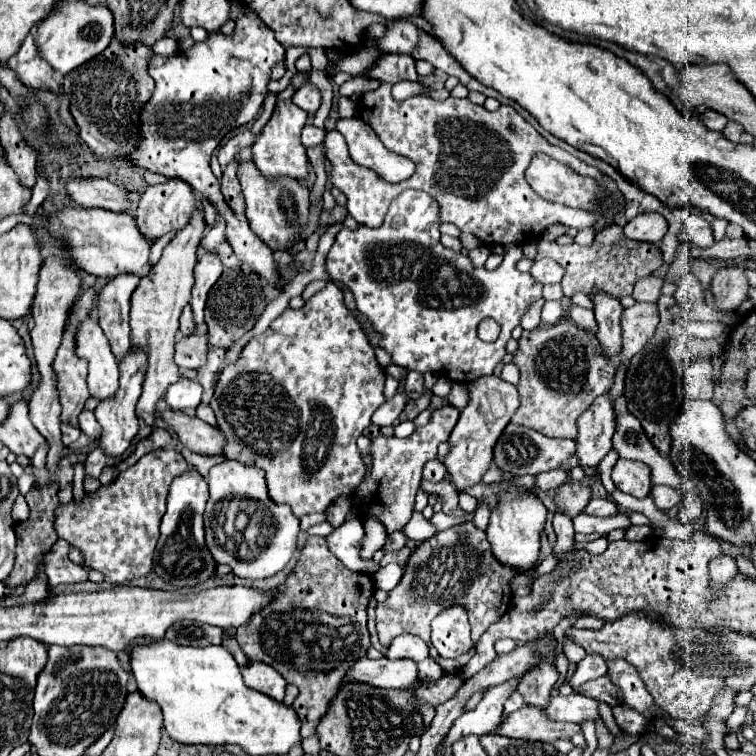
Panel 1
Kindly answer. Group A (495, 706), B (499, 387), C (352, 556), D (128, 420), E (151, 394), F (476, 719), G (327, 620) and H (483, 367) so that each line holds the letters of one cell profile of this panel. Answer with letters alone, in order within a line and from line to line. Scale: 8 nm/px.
A F
B
C
D
E
G
H

